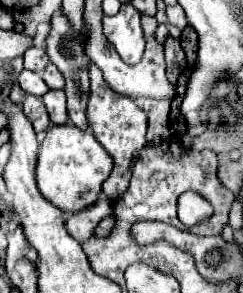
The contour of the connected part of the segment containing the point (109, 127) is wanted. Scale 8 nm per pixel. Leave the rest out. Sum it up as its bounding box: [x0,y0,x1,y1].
[88,63,146,197]

